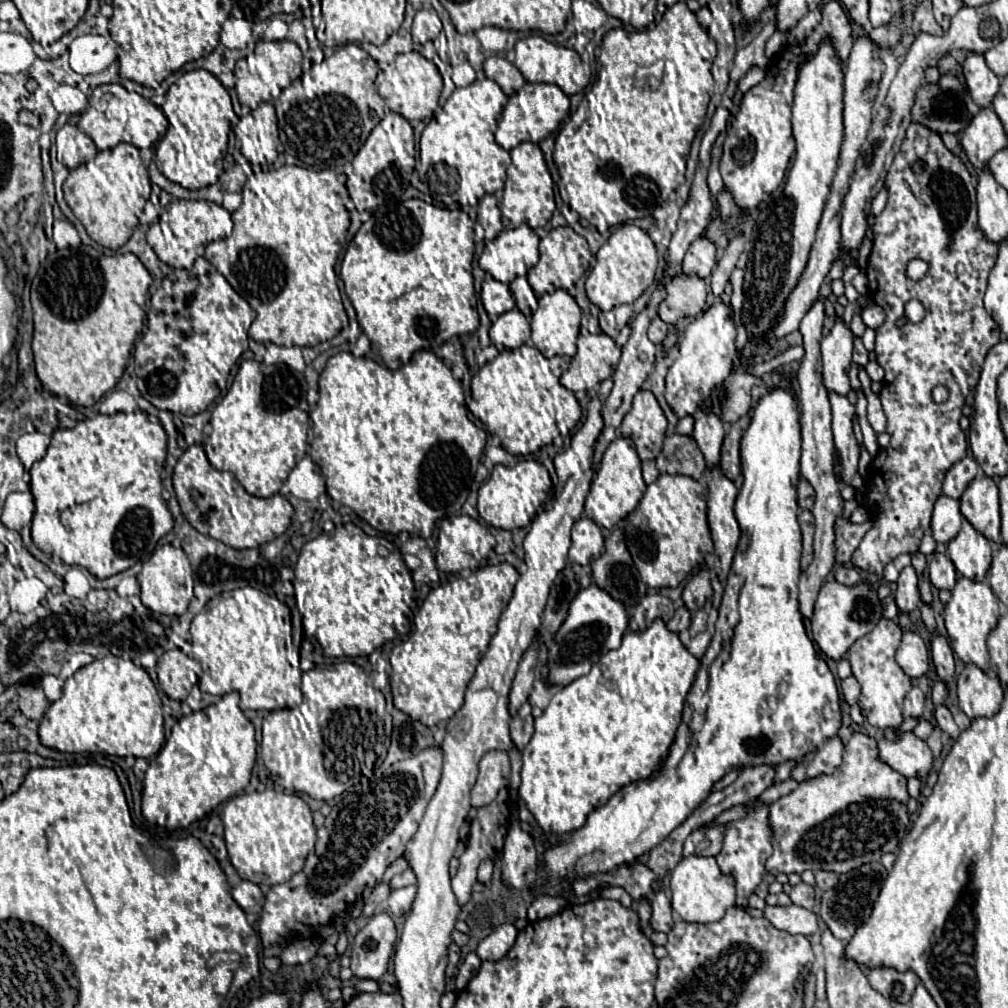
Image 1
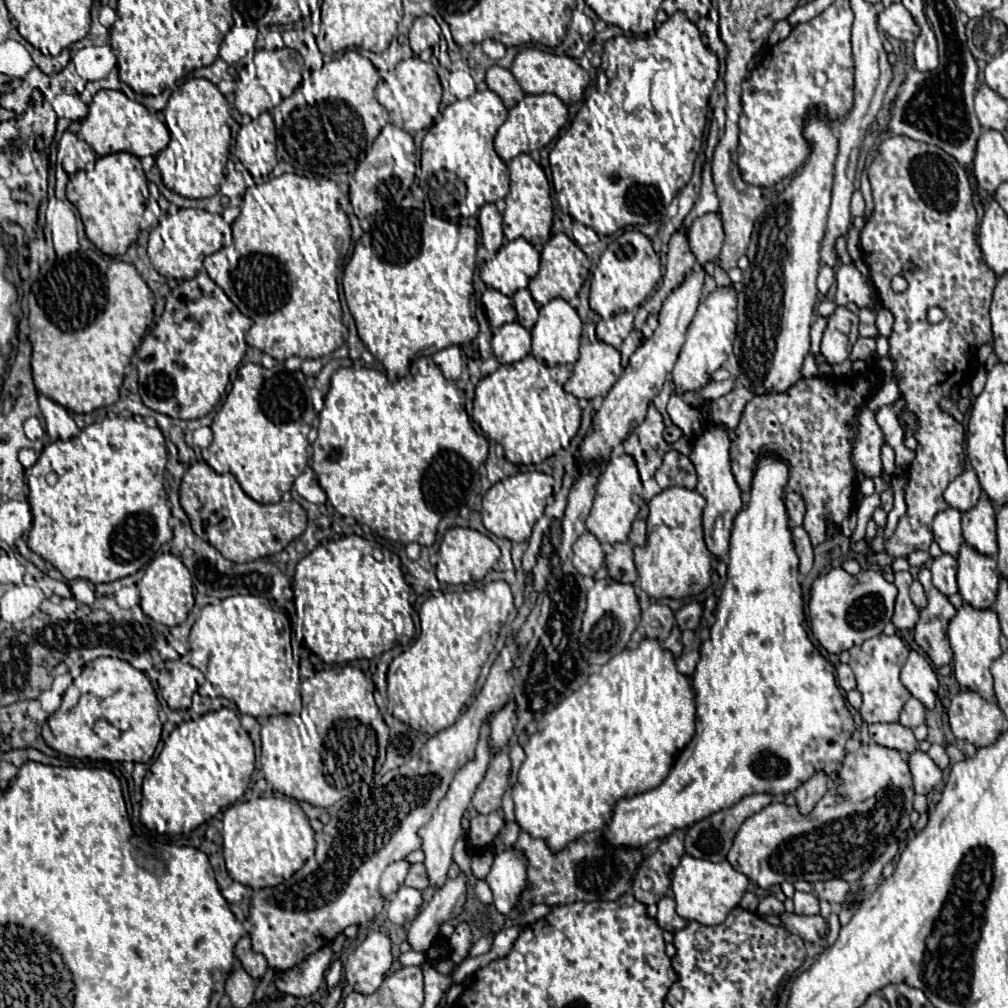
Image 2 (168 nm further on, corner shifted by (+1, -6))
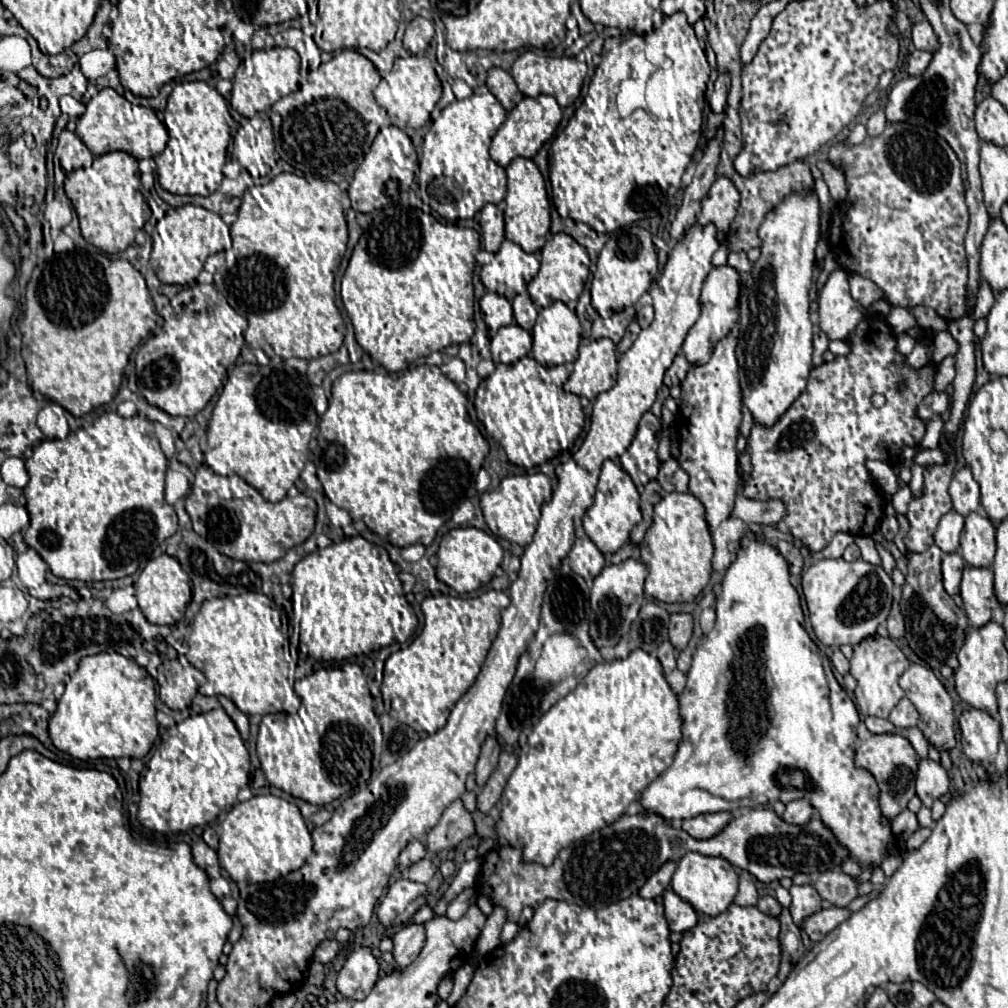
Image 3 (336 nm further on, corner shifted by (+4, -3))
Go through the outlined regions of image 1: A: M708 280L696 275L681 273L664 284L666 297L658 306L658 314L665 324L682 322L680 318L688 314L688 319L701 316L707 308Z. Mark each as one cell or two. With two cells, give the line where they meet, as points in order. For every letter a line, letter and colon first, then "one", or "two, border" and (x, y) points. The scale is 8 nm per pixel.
A: one

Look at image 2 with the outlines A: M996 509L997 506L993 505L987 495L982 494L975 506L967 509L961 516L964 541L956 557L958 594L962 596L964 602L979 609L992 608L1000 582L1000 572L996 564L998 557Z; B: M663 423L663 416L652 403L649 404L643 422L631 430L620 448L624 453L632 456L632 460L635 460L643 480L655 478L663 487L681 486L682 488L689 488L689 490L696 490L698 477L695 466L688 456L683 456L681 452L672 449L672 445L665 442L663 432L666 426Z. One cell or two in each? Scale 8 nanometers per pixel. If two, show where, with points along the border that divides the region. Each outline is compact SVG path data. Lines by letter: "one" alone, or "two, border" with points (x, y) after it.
A: two, border (964, 541), (979, 551), (995, 558)
B: two, border (671, 449), (662, 456), (661, 463), (653, 475), (654, 477)

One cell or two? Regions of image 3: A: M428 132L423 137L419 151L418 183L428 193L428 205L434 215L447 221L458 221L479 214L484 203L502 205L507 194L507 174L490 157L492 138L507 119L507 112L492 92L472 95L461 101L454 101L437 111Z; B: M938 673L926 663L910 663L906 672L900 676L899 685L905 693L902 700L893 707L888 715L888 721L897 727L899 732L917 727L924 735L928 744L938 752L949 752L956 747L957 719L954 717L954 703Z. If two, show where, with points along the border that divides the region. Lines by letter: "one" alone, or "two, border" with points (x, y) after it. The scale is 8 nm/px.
A: one
B: two, border (904, 696), (911, 702), (918, 713), (917, 725)

